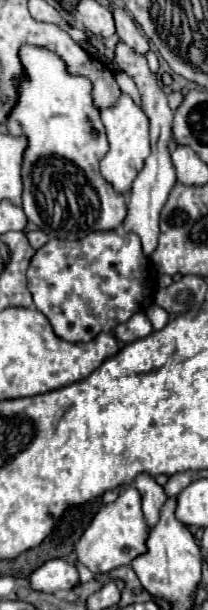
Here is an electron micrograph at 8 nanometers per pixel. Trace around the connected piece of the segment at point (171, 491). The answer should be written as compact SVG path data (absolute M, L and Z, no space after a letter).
M180 472L180 474L172 474L168 478L168 482L164 484L164 492L170 496L170 498L176 498L190 482L192 482L192 472Z

